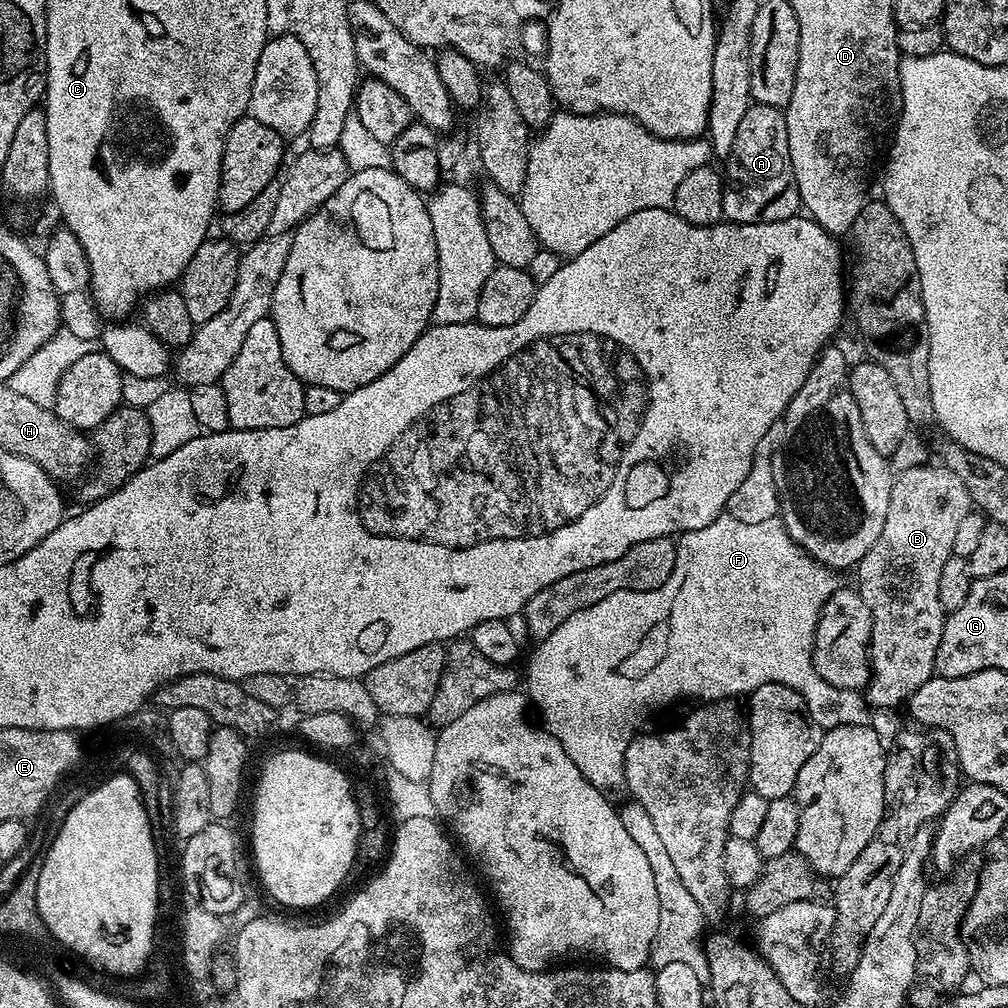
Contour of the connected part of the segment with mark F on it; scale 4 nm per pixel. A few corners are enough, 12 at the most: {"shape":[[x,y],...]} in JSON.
{"shape":[[721,514],[570,614],[527,699],[612,794],[651,712],[780,676],[842,587]]}

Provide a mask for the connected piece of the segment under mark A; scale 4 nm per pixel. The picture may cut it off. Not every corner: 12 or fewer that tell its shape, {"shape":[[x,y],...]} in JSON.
{"shape":[[753,103],[726,157],[724,220],[801,211],[786,118]]}

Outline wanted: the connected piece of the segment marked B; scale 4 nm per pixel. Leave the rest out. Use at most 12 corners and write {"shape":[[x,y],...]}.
{"shape":[[929,462],[899,473],[860,559],[866,700],[903,705],[936,671],[942,566],[973,507]]}

